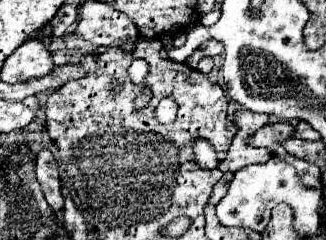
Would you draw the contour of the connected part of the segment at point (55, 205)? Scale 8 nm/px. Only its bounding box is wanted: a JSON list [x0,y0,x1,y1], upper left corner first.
[36,150,64,212]

